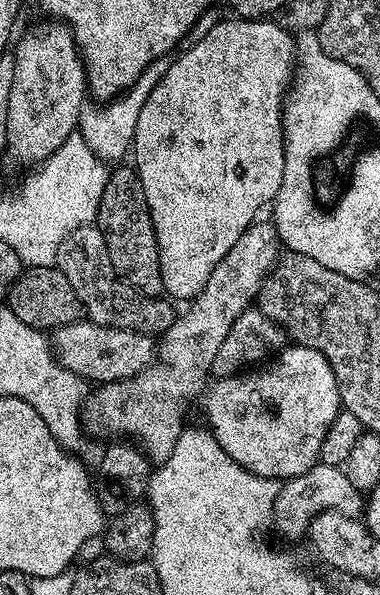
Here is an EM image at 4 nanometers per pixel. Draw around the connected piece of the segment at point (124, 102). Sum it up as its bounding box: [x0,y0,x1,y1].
[77,58,170,164]

